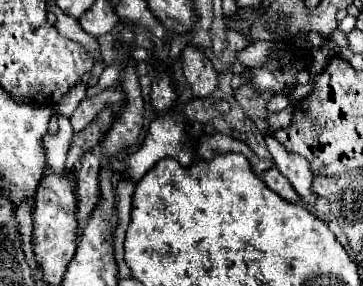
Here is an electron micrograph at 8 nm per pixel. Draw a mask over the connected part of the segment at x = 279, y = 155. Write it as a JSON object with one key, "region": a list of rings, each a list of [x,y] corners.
{"region":[[[266,134],[264,140],[266,140],[268,152],[274,158],[276,168],[290,180],[290,184],[294,186],[294,190],[300,194],[302,200],[306,200],[308,204],[314,204],[316,194],[310,190],[314,176],[308,168],[308,162],[304,158],[300,158],[300,154],[288,152],[272,134]]]}

